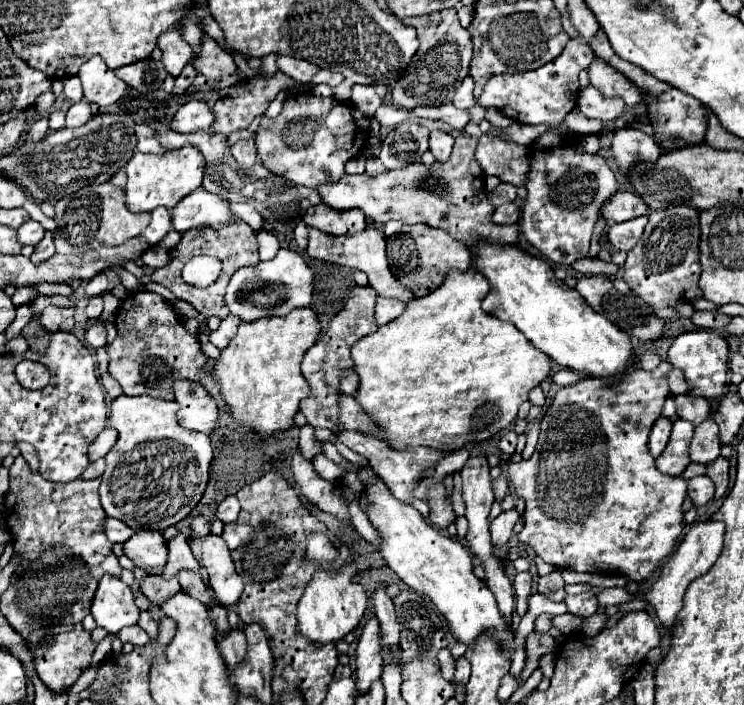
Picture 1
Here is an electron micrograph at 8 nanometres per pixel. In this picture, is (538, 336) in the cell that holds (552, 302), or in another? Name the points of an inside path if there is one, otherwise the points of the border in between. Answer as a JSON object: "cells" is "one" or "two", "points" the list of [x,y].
{"cells":"one","points":[[542,319]]}

